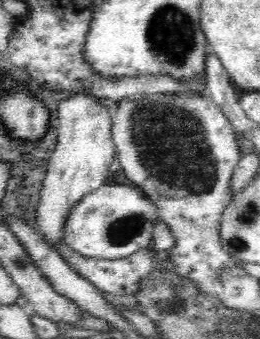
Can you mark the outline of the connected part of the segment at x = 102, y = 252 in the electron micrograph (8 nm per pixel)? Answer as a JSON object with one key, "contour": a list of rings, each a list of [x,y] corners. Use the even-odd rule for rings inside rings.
{"contour":[[[105,184],[73,206],[64,225],[64,242],[73,251],[93,259],[121,259],[146,248],[159,221],[152,199],[134,185]]]}

